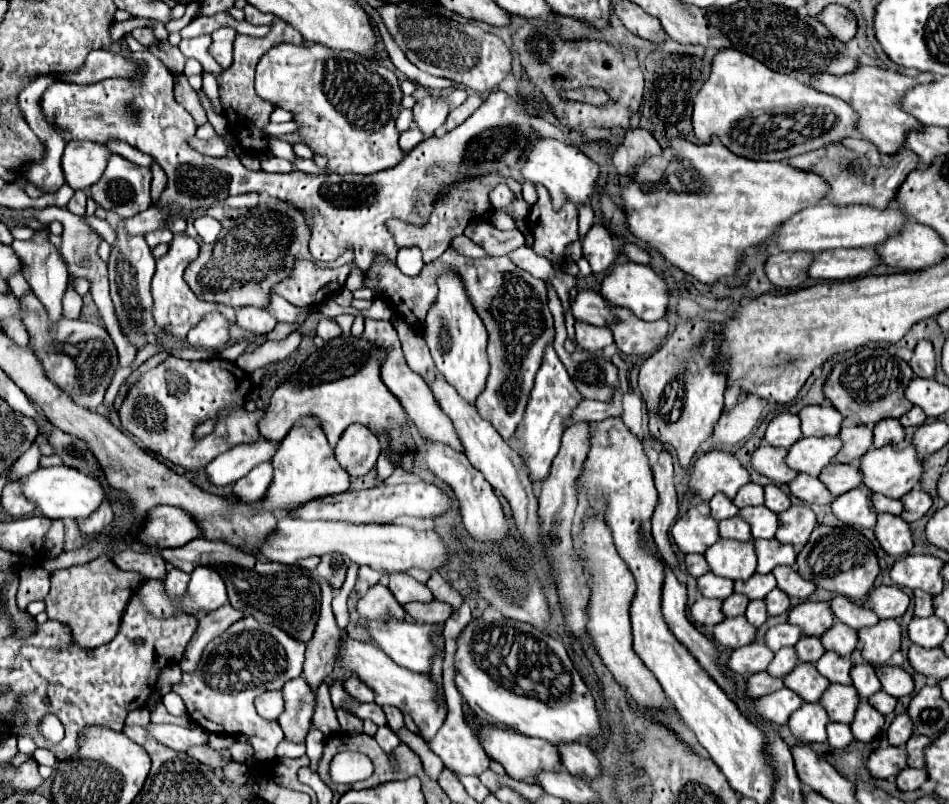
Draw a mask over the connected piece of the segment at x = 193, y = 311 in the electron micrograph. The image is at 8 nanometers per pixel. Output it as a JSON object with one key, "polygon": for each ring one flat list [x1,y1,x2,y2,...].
{"polygon":[[176,234,174,240,170,242,170,250,164,258,156,260,156,274,152,280,152,296,154,296,154,320,160,332,170,332,172,336,184,338,188,334,188,330,192,326,196,326,196,322,200,322,200,318,208,312,216,310,214,302,202,302,196,298,196,294,190,290,190,286,184,282,182,274,186,270,186,266,198,256,198,244,196,240,188,238,186,234]]}

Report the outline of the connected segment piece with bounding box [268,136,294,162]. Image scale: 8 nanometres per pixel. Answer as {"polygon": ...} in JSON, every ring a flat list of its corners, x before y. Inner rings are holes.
{"polygon":[[272,136,272,142,268,142,268,147,275,157,286,158,286,160,294,162,294,150,288,142,280,142,278,138]]}

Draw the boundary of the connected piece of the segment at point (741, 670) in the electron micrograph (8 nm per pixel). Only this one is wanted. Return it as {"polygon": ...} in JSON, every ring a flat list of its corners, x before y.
{"polygon":[[752,642,752,644,742,646,730,654,728,668,736,674,752,676,756,672,764,672,768,668,768,664,772,662,772,658,774,658,774,652,768,650,766,644]]}

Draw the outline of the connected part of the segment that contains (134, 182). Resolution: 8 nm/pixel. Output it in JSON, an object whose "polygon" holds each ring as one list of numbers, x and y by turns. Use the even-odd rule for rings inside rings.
{"polygon":[[110,154,106,172,102,174,100,182,90,186,90,198,98,206,102,206,108,212,118,214,120,218,134,216,138,212,148,210,148,206,152,204,152,200,150,200,150,178,152,178,152,174,146,168,142,170,142,166,136,166,136,164,132,164,130,160,126,160,126,158,118,156,118,154]]}

